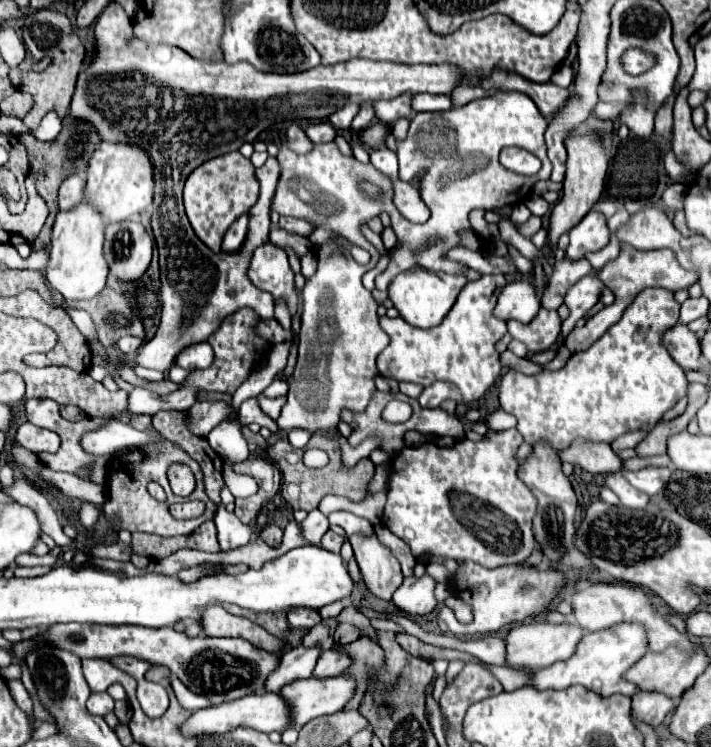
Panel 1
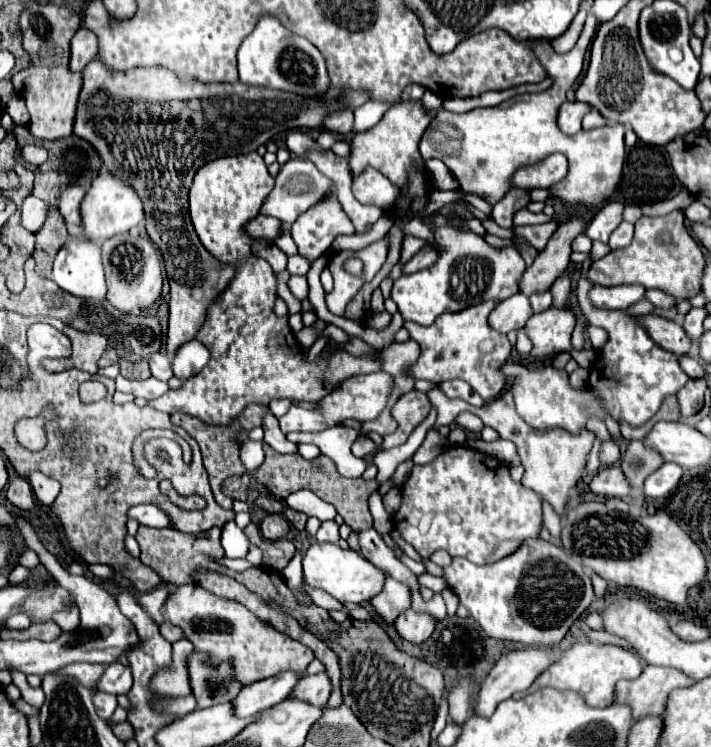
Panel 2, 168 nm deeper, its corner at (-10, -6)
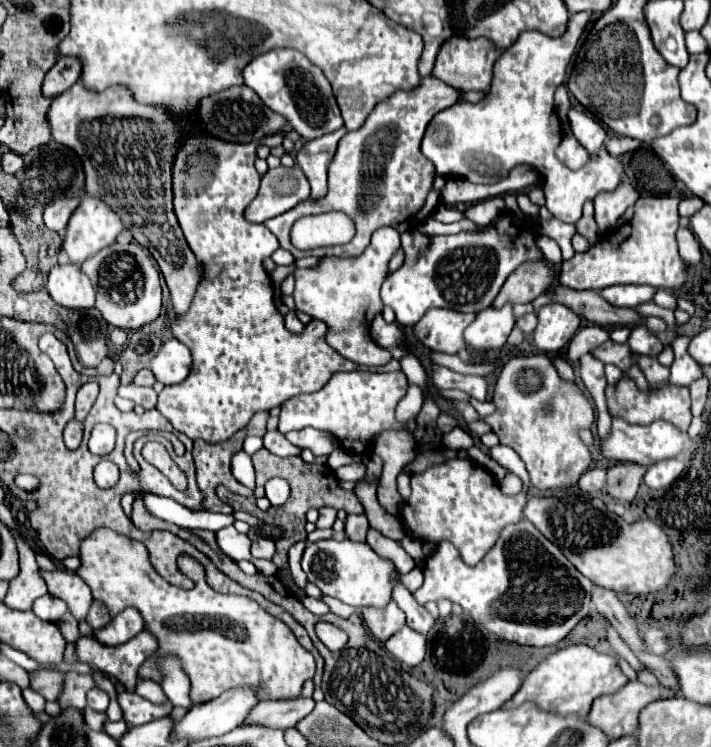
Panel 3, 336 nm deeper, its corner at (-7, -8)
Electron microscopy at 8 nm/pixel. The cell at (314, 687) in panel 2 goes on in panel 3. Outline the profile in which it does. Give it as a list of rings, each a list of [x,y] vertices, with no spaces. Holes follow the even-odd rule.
[[[311,697],[299,699],[283,699],[283,701],[261,701],[255,711],[249,713],[245,723],[257,723],[265,727],[289,729],[295,727],[305,715],[309,715],[315,707]]]

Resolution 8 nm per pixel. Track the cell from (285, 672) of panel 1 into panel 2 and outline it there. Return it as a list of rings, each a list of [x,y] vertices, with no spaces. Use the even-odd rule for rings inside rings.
[[[278,673],[270,679],[262,679],[250,685],[244,685],[236,699],[232,701],[234,715],[240,719],[252,717],[264,709],[270,709],[272,705],[284,701],[290,693],[290,689],[298,683],[296,673]]]

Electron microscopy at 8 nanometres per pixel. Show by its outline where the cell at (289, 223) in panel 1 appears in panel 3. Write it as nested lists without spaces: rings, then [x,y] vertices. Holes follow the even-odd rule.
[[[341,127],[329,135],[323,135],[315,141],[305,143],[305,147],[297,153],[297,163],[305,171],[305,177],[311,183],[311,201],[323,199],[327,193],[327,165],[331,163],[339,139],[347,133],[347,127]]]

